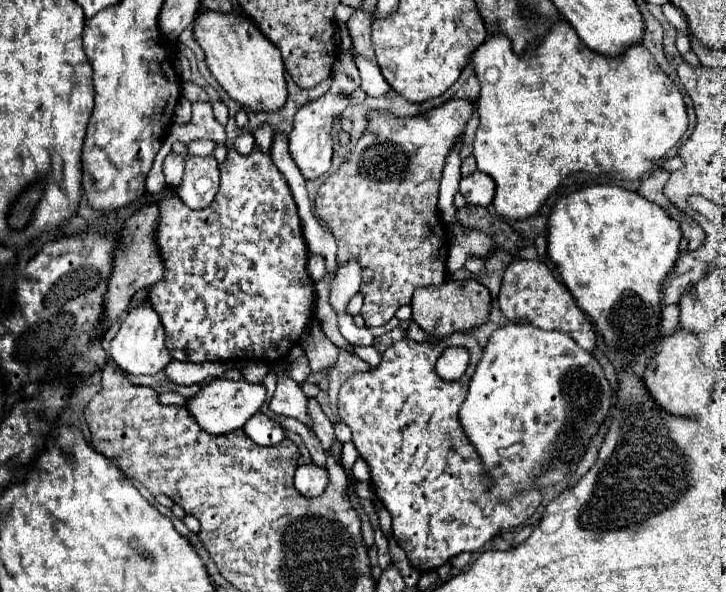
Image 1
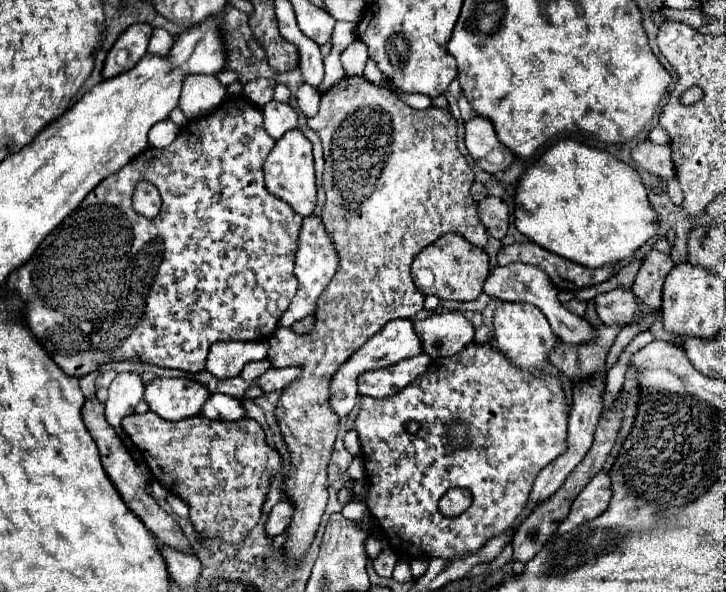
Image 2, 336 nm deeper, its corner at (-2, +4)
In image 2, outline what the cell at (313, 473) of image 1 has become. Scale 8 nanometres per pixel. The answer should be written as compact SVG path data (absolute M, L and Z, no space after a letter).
M282 499L280 503L276 503L274 509L270 511L268 521L266 521L266 527L264 527L266 537L276 537L276 535L280 535L280 533L286 529L286 525L290 523L292 513L294 513L294 507L292 507L290 501Z

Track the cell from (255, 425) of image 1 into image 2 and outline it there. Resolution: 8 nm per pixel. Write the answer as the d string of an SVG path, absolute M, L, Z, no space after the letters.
M214 393L202 407L202 415L206 419L218 419L218 421L238 421L246 417L246 411L242 407L242 401L230 395Z

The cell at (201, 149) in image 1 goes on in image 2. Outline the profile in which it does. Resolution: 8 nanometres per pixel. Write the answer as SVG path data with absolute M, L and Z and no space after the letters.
M166 119L166 121L162 121L162 123L156 123L156 125L150 129L150 133L148 133L148 143L150 143L150 147L164 149L166 145L170 145L170 143L176 139L176 135L178 135L178 127L176 127L170 119Z

